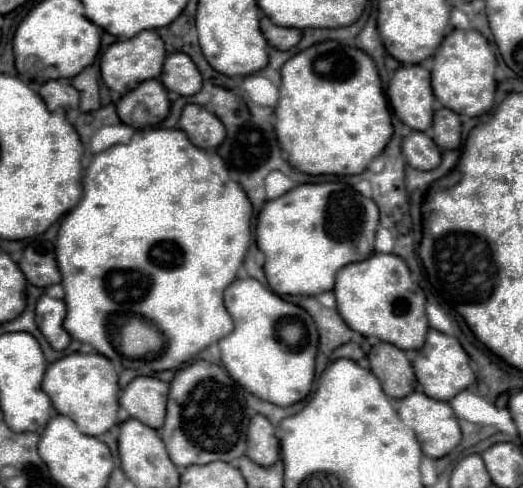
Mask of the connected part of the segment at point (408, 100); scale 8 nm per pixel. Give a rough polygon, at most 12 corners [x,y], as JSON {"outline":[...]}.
{"outline":[[403,65],[387,87],[395,115],[417,131],[433,123],[431,75]]}

